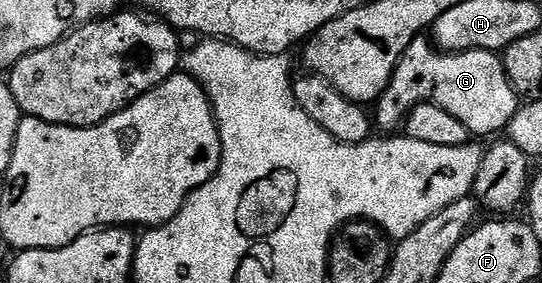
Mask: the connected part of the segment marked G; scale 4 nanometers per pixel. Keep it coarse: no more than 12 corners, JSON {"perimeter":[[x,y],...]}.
{"perimeter":[[408,44],[377,100],[397,131],[421,102],[471,135],[498,133],[520,95],[495,51]]}

